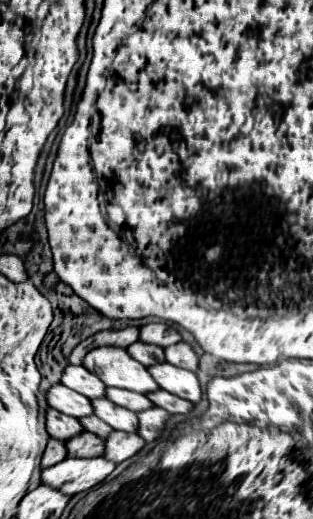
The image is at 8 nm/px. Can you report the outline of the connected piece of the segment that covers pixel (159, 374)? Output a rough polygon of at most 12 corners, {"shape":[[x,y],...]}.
{"shape":[[158,363],[148,367],[160,389],[192,403],[202,397],[192,371]]}

